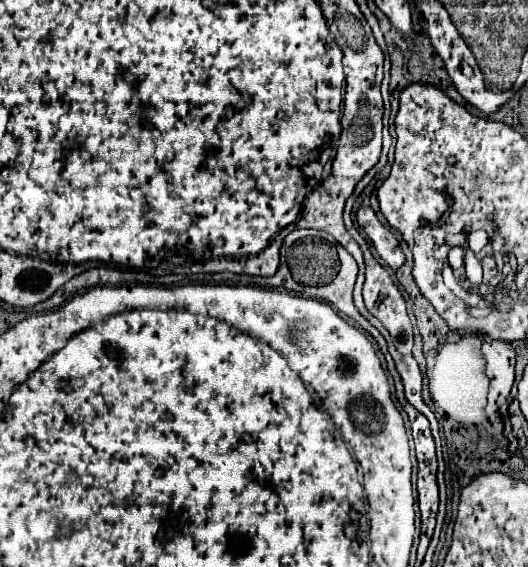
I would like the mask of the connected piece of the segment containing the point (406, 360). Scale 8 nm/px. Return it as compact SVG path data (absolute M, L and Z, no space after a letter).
M387 337L387 345L389 345L389 353L391 353L391 357L395 359L397 371L399 371L399 375L401 375L401 379L403 379L407 401L409 401L413 407L417 407L417 409L419 409L419 411L421 411L421 413L431 421L433 437L435 437L435 439L439 439L437 417L435 417L435 413L429 409L429 405L427 405L427 403L423 401L423 397L421 397L421 389L423 389L423 375L421 375L421 369L419 369L419 365L417 365L415 357L411 357L411 355L403 357L403 355L395 349L395 345L393 345L391 337Z

